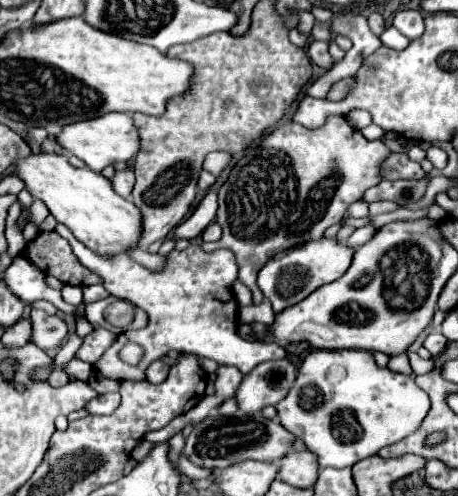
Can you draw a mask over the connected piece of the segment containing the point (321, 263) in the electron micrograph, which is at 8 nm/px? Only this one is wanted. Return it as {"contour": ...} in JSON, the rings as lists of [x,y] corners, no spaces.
{"contour":[[[317,239],[309,241],[301,247],[293,247],[289,251],[281,251],[281,255],[275,255],[261,271],[259,271],[259,289],[263,295],[271,301],[273,311],[281,313],[283,309],[303,301],[307,295],[311,295],[317,287],[331,283],[339,279],[351,265],[353,249],[339,243],[337,239]]]}

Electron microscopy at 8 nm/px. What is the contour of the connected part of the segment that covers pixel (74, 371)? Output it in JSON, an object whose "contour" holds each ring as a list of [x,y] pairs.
{"contour":[[[71,359],[69,361],[69,365],[67,365],[67,373],[73,377],[79,377],[81,381],[87,381],[87,377],[89,377],[89,363],[83,363],[83,361],[77,361],[77,359]]]}

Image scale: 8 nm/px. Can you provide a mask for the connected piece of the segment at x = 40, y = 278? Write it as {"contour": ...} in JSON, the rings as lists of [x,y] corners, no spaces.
{"contour":[[[21,255],[13,259],[9,269],[5,269],[3,281],[9,287],[9,291],[13,291],[13,295],[23,299],[23,303],[37,301],[37,299],[47,299],[63,313],[73,315],[73,317],[79,315],[79,309],[75,305],[65,303],[65,299],[61,297],[61,291],[55,291],[45,283],[45,273]]]}

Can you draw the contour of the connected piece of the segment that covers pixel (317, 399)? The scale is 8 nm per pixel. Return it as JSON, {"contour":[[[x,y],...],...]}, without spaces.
{"contour":[[[314,349],[303,359],[297,379],[283,401],[277,405],[281,425],[301,437],[305,447],[317,455],[321,467],[353,467],[357,461],[379,453],[379,449],[411,435],[429,411],[429,397],[409,375],[379,367],[369,351]]]}

